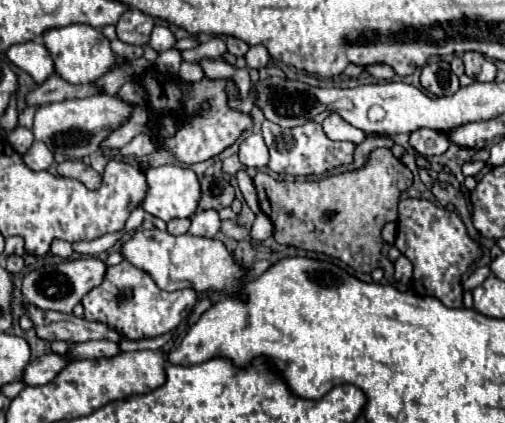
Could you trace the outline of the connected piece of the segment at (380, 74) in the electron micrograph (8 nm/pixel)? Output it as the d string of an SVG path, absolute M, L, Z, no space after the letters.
M372 64L366 68L366 72L376 80L390 80L394 76L394 70L388 68L388 64Z

